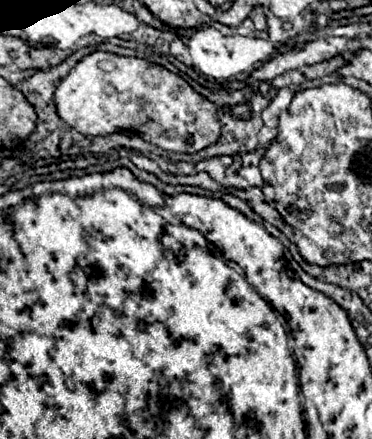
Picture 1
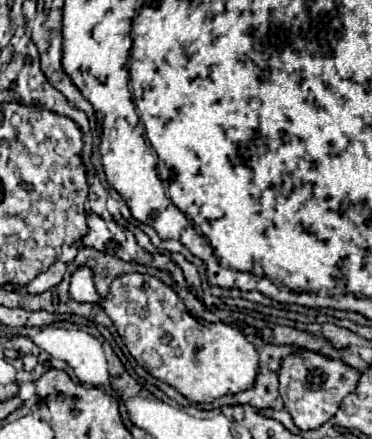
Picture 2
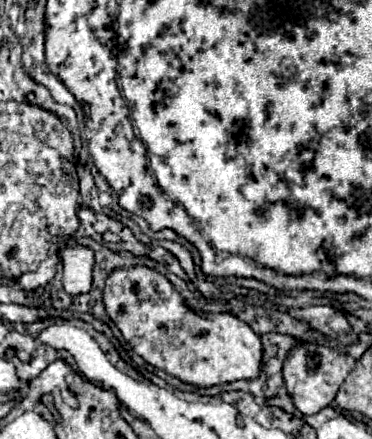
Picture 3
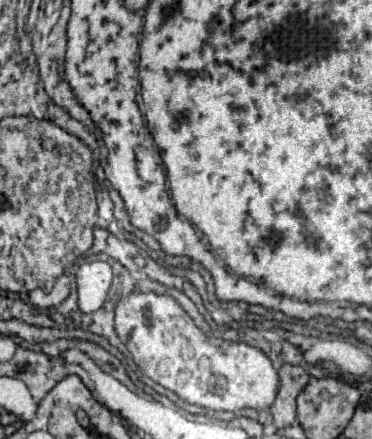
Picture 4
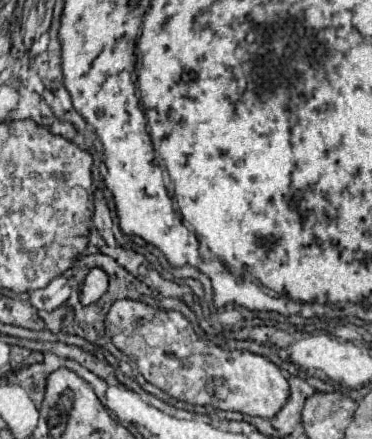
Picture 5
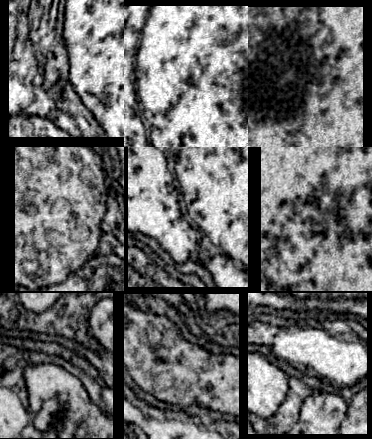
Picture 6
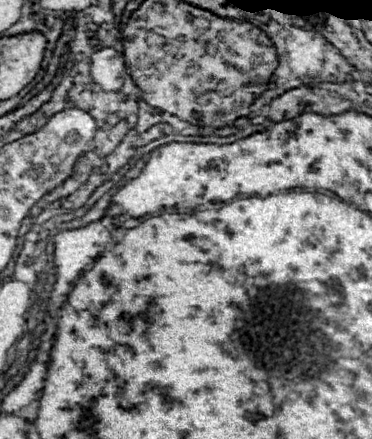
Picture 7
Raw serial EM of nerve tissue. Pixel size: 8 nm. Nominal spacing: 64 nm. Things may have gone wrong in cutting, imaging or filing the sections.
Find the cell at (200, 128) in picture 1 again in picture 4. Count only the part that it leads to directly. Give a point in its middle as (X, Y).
(166, 346)

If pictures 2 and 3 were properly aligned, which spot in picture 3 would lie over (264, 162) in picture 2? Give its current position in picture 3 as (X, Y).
(255, 146)

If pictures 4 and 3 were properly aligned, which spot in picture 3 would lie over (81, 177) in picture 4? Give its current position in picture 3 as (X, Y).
(62, 159)

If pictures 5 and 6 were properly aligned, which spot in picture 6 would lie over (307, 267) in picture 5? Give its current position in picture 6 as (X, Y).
(320, 264)

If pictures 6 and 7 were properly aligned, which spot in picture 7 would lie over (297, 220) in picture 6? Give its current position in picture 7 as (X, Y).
(139, 311)

